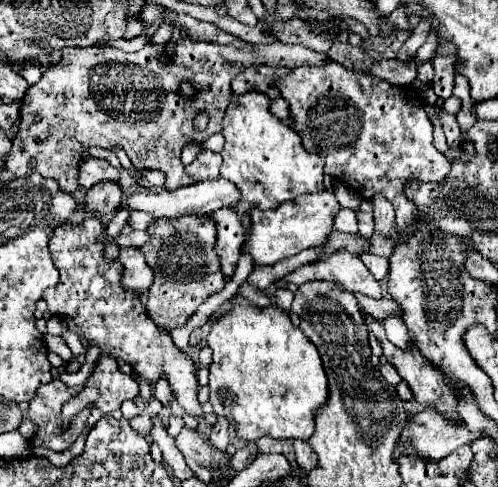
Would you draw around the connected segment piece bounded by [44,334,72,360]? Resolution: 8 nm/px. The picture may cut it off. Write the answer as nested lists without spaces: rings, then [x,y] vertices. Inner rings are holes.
[[[46,334],[46,336],[44,336],[44,342],[46,342],[46,346],[48,346],[50,352],[56,352],[56,354],[62,356],[64,360],[70,360],[70,358],[72,358],[72,352],[70,352],[70,348],[68,348],[68,344],[64,342],[62,336],[50,336],[50,334]]]

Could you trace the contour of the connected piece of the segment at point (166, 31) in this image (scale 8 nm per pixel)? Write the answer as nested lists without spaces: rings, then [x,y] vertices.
[[[162,24],[159,25],[156,29],[155,32],[152,35],[151,43],[155,45],[160,45],[160,46],[165,46],[173,32],[173,26],[170,26],[170,24]]]

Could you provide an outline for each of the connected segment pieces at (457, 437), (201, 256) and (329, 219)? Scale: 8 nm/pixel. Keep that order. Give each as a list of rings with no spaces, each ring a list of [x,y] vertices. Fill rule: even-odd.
[[[426,408],[424,412],[416,414],[412,418],[412,422],[402,430],[396,458],[402,454],[402,450],[404,450],[402,444],[406,440],[412,440],[414,448],[424,458],[438,460],[438,458],[444,458],[446,454],[454,452],[456,448],[474,442],[480,436],[482,436],[480,432],[468,430],[464,420],[454,422],[452,418],[446,418],[446,414],[438,414],[438,410]]]
[[[210,216],[160,218],[148,228],[148,232],[152,240],[142,246],[142,252],[148,266],[154,268],[154,282],[148,292],[146,310],[154,322],[172,332],[186,326],[198,306],[210,294],[220,292],[226,284],[214,250],[214,222],[210,222]]]
[[[330,192],[302,196],[266,212],[254,208],[250,210],[250,228],[248,228],[248,238],[242,246],[242,254],[250,254],[254,266],[272,266],[282,258],[290,258],[306,248],[318,246],[332,232],[334,216],[338,210],[340,204],[336,196]]]

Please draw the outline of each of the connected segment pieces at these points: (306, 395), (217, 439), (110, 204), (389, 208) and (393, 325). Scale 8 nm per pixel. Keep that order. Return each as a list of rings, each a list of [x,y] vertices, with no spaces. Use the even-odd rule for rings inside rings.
[[[240,304],[222,316],[210,316],[210,334],[206,338],[212,348],[210,364],[210,402],[214,414],[226,414],[236,424],[238,438],[258,440],[260,436],[272,438],[302,438],[308,440],[314,432],[314,410],[326,402],[328,380],[322,360],[314,344],[292,324],[290,314],[278,306],[258,308]]]
[[[218,416],[218,422],[212,426],[212,434],[210,434],[210,442],[220,450],[224,452],[226,446],[228,446],[228,428],[230,428],[230,422],[226,416]]]
[[[118,182],[94,184],[86,194],[86,208],[98,214],[110,214],[122,202],[122,188]]]
[[[374,194],[372,204],[374,204],[376,230],[380,230],[380,232],[384,234],[384,238],[386,238],[388,232],[394,230],[394,206],[392,206],[390,200],[384,198],[382,194]]]
[[[392,316],[384,318],[384,328],[386,328],[386,336],[388,336],[388,340],[390,340],[392,344],[400,346],[400,348],[406,348],[408,344],[414,342],[414,340],[410,338],[410,332],[406,330],[402,318],[392,318]]]

